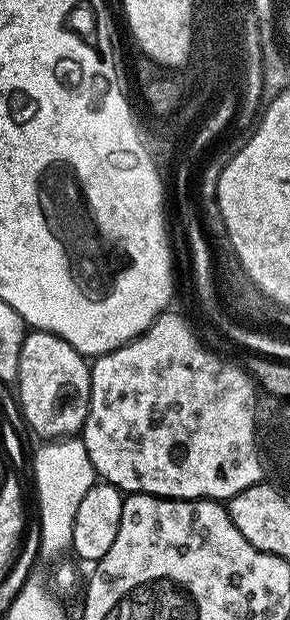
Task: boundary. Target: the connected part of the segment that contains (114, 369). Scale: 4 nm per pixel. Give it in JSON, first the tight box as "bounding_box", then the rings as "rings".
{"bounding_box":[81,313,259,501],"rings":[[[164,313],[147,328],[143,334],[132,339],[123,347],[100,355],[90,364],[91,368],[91,408],[83,423],[81,438],[93,461],[96,476],[104,483],[111,483],[124,493],[137,495],[159,495],[163,499],[214,499],[226,501],[237,493],[249,489],[256,483],[259,469],[251,450],[251,393],[257,389],[250,374],[242,366],[226,363],[219,355],[203,348],[203,343],[191,332],[191,327],[179,315]]]}

